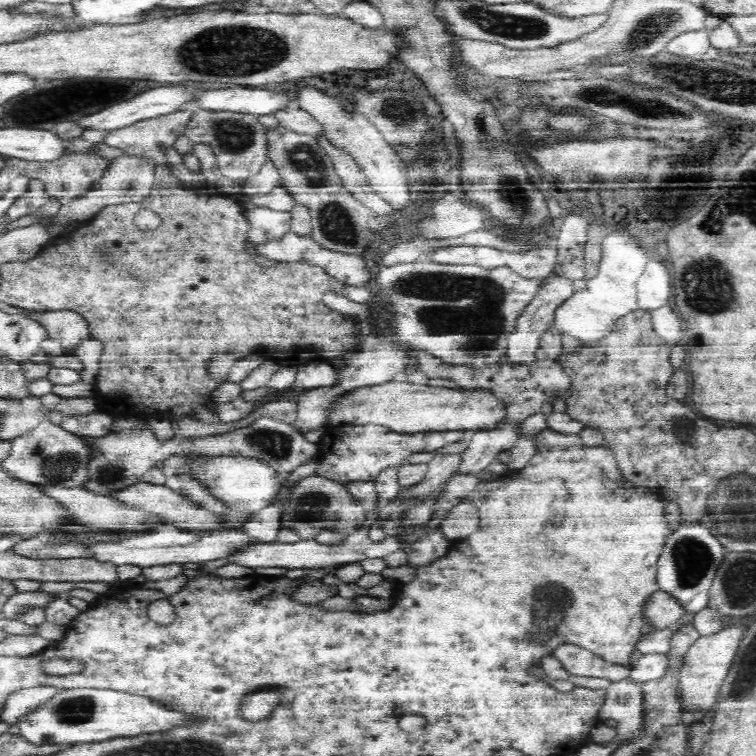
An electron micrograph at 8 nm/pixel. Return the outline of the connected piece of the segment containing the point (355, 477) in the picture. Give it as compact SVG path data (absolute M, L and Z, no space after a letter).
M368 423L329 424L322 429L322 436L317 442L319 457L316 460L315 474L344 485L350 482L374 481L386 467L396 466L404 462L413 452L435 452L448 442L458 442L463 438L463 430L430 431L416 434L406 434L390 429L389 426Z

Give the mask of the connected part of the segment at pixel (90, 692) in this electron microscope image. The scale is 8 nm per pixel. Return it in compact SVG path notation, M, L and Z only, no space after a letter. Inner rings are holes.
M94 687L61 688L50 698L15 718L20 734L36 743L80 745L113 738L132 737L143 732L163 731L183 722L183 716L168 712L148 697L119 690Z

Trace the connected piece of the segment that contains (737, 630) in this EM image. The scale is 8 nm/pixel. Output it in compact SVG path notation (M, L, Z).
M736 624L712 634L698 637L683 656L682 666L678 669L675 697L679 709L684 714L698 714L713 711L720 685L732 666L734 655L745 626Z

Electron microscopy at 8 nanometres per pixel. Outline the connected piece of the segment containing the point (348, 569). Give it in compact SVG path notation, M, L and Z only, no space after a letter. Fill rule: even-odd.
M360 526L353 534L346 535L344 541L341 544L326 545L319 544L316 540L302 540L295 544L281 544L278 542L270 542L266 545L257 545L253 548L244 550L241 554L230 558L231 563L240 564L244 567L256 568L284 568L284 569L308 569L316 568L316 566L328 566L328 564L342 564L348 563L349 566L343 567L335 577L338 580L342 580L346 584L355 584L366 574L360 566L354 564L360 560L368 558L382 559L382 556L390 554L396 550L403 549L400 545L400 541L396 541L392 538L384 540L384 542L374 543L370 539L368 528Z

